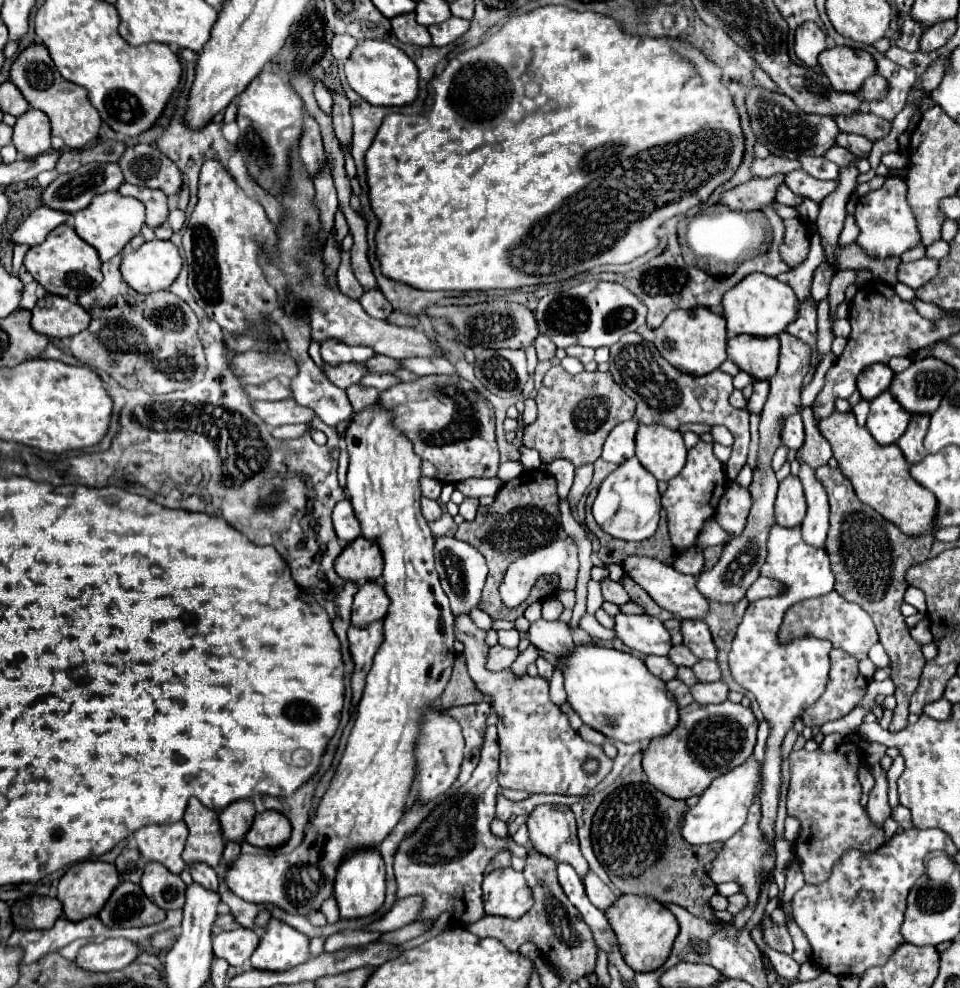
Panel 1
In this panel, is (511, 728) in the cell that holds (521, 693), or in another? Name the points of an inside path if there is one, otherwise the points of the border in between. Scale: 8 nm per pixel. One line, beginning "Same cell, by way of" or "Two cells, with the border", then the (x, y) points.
Same cell, by way of (508, 711)

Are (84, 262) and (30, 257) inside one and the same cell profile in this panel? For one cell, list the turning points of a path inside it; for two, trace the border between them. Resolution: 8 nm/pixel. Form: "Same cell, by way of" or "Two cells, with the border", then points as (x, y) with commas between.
Same cell, by way of (67, 263)

